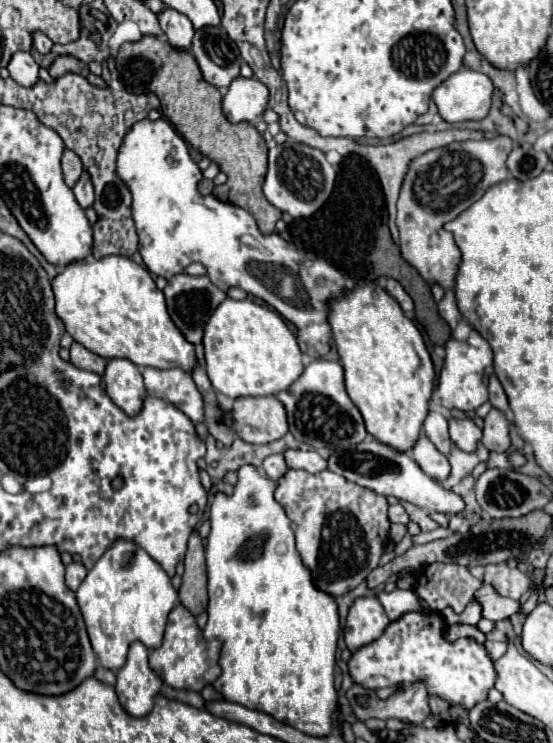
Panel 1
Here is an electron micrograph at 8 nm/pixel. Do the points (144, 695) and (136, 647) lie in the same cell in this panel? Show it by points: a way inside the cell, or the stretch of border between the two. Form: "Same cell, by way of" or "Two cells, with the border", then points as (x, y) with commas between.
Same cell, by way of (153, 682), (148, 673)

